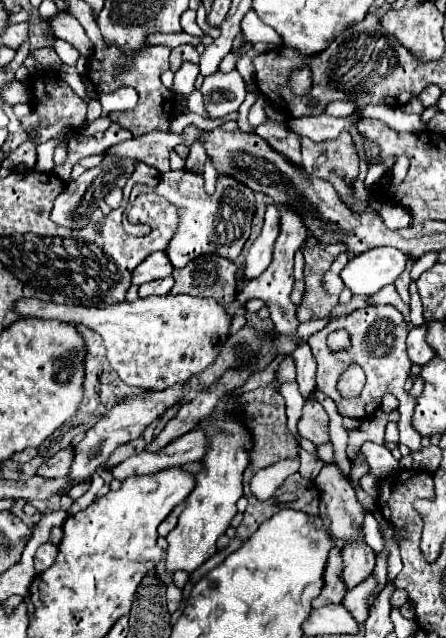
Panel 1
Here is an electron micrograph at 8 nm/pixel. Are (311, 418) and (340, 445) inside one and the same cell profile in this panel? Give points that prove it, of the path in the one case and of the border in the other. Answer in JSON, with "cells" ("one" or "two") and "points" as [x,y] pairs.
{"cells":"two","points":[[312,396],[318,402],[320,402],[320,404],[324,407],[324,410],[328,413],[329,435],[331,441]]}

